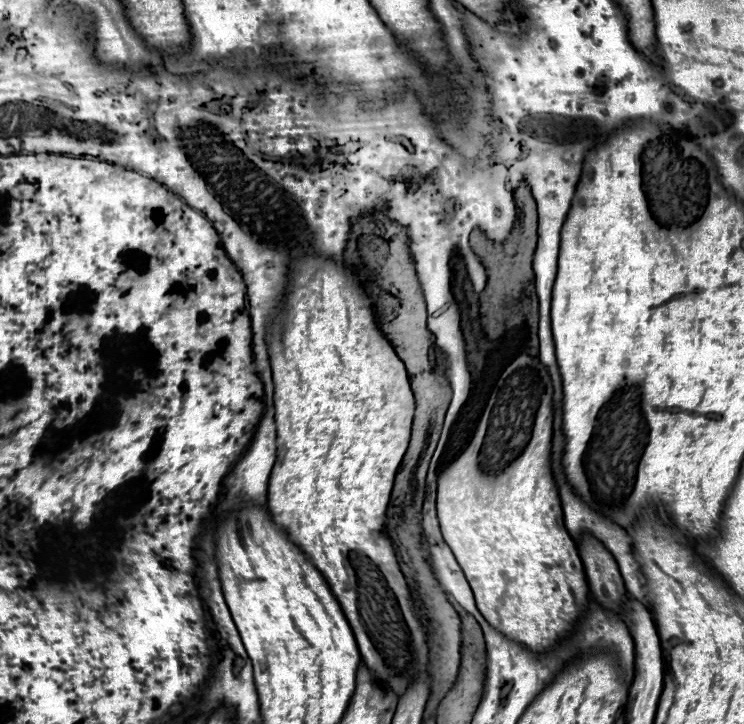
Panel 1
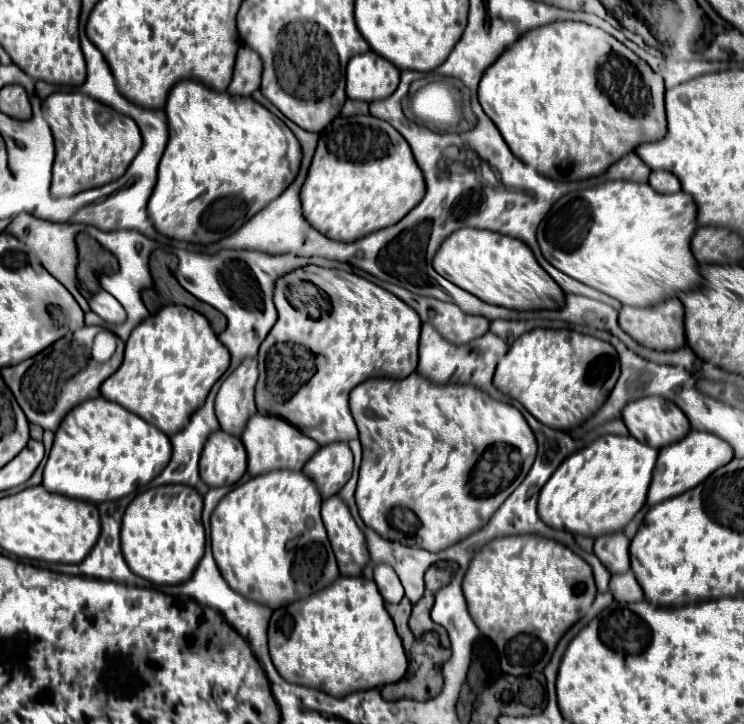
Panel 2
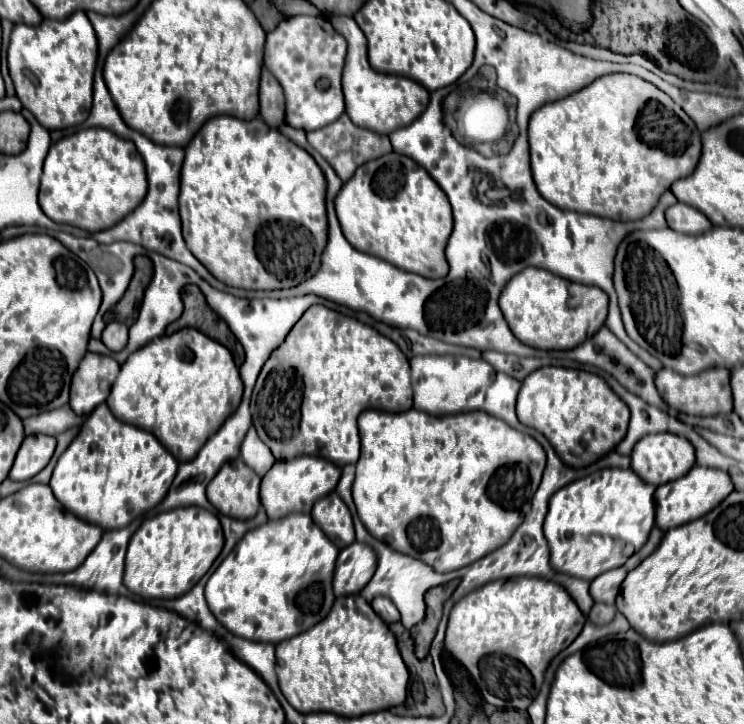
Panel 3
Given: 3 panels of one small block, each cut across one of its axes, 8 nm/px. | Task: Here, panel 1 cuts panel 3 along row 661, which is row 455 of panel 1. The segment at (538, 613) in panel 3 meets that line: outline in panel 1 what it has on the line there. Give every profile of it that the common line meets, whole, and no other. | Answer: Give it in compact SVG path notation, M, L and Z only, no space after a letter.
M528 354L516 356L492 388L472 440L438 476L438 520L446 544L462 566L478 610L506 638L534 652L550 650L586 612L588 582L578 546L564 526L562 502L550 468L552 380L546 366Z

